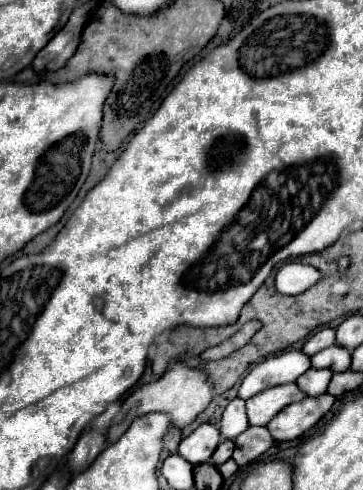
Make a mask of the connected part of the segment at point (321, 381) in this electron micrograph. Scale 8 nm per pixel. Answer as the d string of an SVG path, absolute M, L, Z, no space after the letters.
M307 370L305 374L301 374L297 378L297 386L307 394L307 396L321 396L327 392L329 380L331 380L333 372L331 370Z

